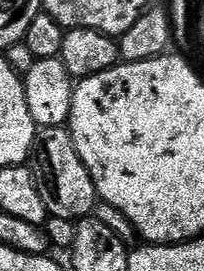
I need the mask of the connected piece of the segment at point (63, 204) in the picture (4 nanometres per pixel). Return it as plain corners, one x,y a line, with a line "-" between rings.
39,128
38,136
34,138
32,172
40,199
44,199
44,207
51,217
68,219
77,223
89,218
93,214
95,205
99,204
98,192
84,163
76,155
76,147
70,138
69,128

